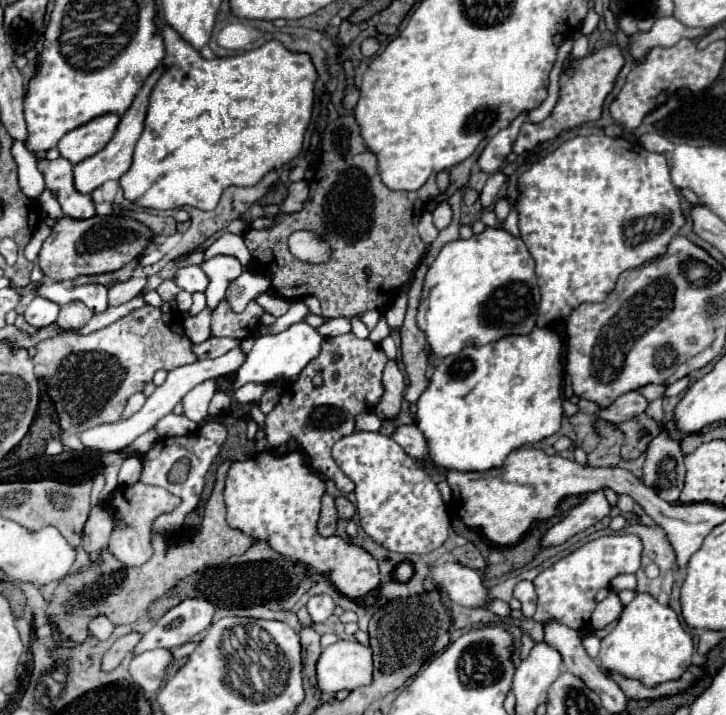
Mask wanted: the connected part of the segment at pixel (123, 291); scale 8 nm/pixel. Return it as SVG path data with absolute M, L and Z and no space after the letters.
M129 278L127 282L117 282L113 286L109 286L109 306L121 306L125 302L129 302L131 298L135 298L137 294L141 294L145 286L145 278Z

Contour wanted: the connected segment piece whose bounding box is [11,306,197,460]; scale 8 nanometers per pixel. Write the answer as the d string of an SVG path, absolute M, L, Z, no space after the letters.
M153 306L135 310L129 316L87 336L79 332L61 332L53 338L41 340L35 348L35 376L45 380L49 396L41 386L33 426L11 454L17 460L43 454L45 442L59 438L61 430L79 434L105 422L119 422L127 400L135 392L141 392L145 384L153 380L153 374L159 368L173 370L177 366L197 362L195 354L191 352L191 340L181 328L181 316L163 314Z

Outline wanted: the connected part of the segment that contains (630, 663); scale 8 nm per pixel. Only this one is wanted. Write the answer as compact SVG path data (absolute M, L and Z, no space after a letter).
M637 594L633 602L623 608L611 634L601 640L597 658L609 674L617 672L621 676L639 680L647 688L655 688L657 684L681 678L691 666L691 656L693 640L683 630L677 614L669 606L659 604L653 596Z

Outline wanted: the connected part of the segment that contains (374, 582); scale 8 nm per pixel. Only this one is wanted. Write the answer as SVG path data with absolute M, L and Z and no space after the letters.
M295 450L285 456L259 452L245 462L231 464L225 486L227 524L259 542L267 540L271 548L295 562L313 566L325 574L347 598L365 596L369 590L379 586L379 564L363 548L345 542L339 536L319 536L315 526L319 520L323 494L323 480L309 470L301 452Z

